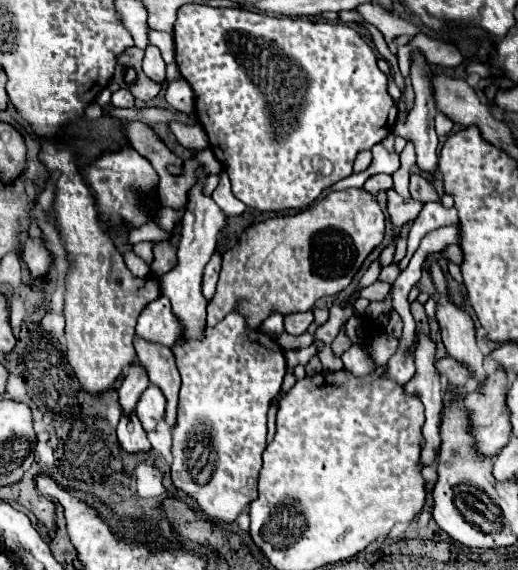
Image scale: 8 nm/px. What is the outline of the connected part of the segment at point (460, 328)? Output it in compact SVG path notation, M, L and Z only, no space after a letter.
M432 261L430 265L430 275L432 275L432 283L436 287L436 319L438 319L438 325L440 325L440 333L442 333L442 341L444 341L444 347L448 351L448 355L452 355L454 359L458 359L460 363L466 363L468 367L474 367L474 373L476 373L476 383L482 383L486 379L486 373L484 373L484 355L480 353L480 347L476 343L476 333L474 333L474 321L470 317L470 313L466 313L462 307L454 305L448 297L448 283L446 283L446 275L442 271L442 267Z

